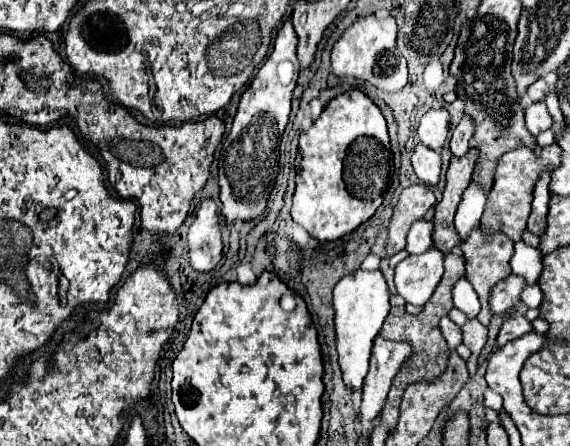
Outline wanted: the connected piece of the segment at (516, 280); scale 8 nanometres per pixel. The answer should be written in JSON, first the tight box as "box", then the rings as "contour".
{"box":[490,275,526,315],"contour":[[[508,275],[506,279],[502,279],[502,283],[494,285],[492,293],[490,293],[490,307],[494,315],[500,315],[504,311],[508,311],[510,307],[514,307],[520,301],[520,293],[526,287],[526,281],[518,275]]]}

